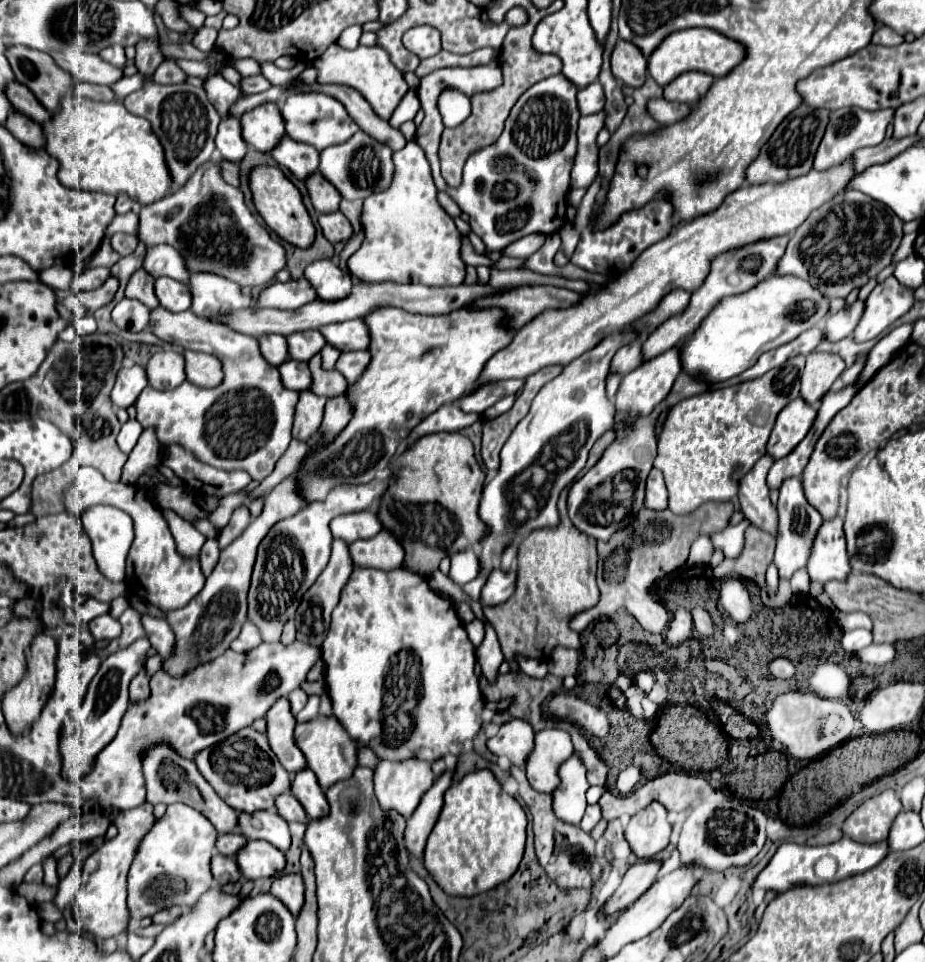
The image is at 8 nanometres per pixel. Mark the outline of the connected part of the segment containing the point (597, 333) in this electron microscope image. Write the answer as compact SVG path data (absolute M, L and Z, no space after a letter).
M844 160L840 166L822 172L810 170L806 176L798 176L782 184L742 186L734 190L716 210L680 224L680 228L670 232L670 236L644 250L632 268L620 274L602 292L588 292L580 304L566 310L546 310L522 326L514 334L512 344L502 348L502 352L494 354L486 362L486 368L478 378L480 382L474 384L474 390L490 382L526 378L550 364L570 364L590 348L598 346L602 338L648 314L670 290L682 288L696 292L708 276L710 260L714 256L732 248L740 248L742 244L746 246L764 240L768 236L792 234L814 208L820 208L834 194L842 192L852 176L850 160Z

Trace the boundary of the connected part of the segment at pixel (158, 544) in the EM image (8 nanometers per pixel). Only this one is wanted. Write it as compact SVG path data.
M78 468L74 482L62 494L62 502L66 512L74 516L80 516L84 510L88 510L94 504L110 504L130 514L130 518L134 520L134 532L136 532L134 544L130 548L128 568L126 568L126 586L130 594L142 600L148 600L160 610L172 610L188 604L202 590L206 576L200 568L200 558L182 556L176 550L176 542L162 516L162 510L154 504L146 488L130 486L122 482L108 482L94 468Z

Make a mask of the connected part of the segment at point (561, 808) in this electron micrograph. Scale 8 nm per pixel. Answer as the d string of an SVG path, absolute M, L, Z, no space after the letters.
M574 752L568 760L564 760L558 770L560 784L552 794L552 808L558 820L566 820L566 824L580 824L586 808L586 790L590 788L586 780L586 766L578 752Z

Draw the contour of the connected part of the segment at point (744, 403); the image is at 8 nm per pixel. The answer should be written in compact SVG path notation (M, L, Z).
M794 356L784 366L772 368L756 380L690 396L672 408L658 440L658 456L654 460L654 468L662 470L664 474L668 488L668 508L674 514L692 514L704 502L730 502L738 494L738 484L742 476L746 476L756 460L766 454L766 440L770 438L778 412L790 400L796 400L800 396L798 380L802 376L804 362L804 356Z

